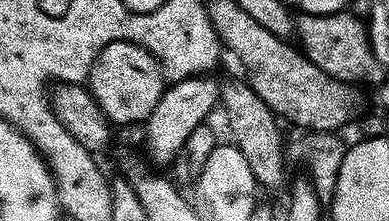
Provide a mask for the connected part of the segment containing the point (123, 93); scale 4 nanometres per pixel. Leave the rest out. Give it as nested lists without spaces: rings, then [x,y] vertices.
[[[112,42],[107,44],[107,48],[103,48],[97,59],[94,60],[87,79],[87,89],[99,104],[99,108],[105,114],[105,117],[109,119],[110,123],[117,125],[118,122],[121,126],[129,126],[132,122],[144,123],[145,119],[151,116],[151,112],[155,112],[155,104],[159,104],[166,85],[165,73],[161,70],[156,56],[134,42]]]

